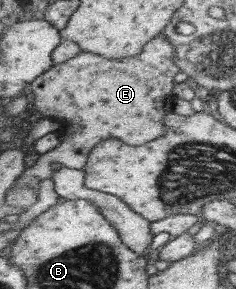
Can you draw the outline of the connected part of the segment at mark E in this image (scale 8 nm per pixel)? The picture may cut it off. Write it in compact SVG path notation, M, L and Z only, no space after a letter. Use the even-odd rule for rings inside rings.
M157 37L145 47L145 53L141 57L109 61L95 53L81 53L71 61L55 65L43 76L39 76L30 85L36 109L43 116L73 125L75 130L67 138L62 136L59 147L49 153L39 154L36 162L17 179L17 188L32 187L52 177L51 163L84 170L93 147L103 139L117 137L121 141L129 141L129 145L145 145L168 132L164 119L172 111L175 96L176 84L172 77L181 71L180 66L173 63L176 49L167 39Z

